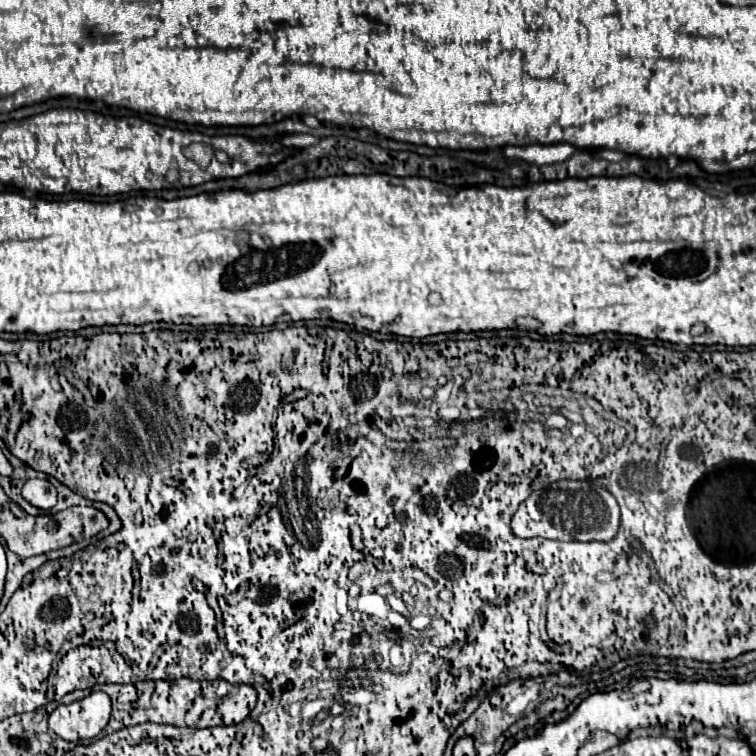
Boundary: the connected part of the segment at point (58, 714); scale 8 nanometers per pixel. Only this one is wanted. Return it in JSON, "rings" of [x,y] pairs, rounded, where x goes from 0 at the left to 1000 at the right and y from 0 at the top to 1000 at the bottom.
{"rings":[[[119,915],[114,923],[77,931],[77,937],[66,944],[66,966],[90,979],[122,979],[127,976],[138,960],[143,958],[148,944],[148,926],[140,915]]]}

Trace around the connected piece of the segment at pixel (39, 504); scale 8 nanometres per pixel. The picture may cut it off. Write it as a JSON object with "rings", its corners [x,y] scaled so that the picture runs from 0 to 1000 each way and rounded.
{"rings":[[[61,632],[37,635],[29,646],[29,656],[53,675],[66,675],[74,667],[74,646]]]}

